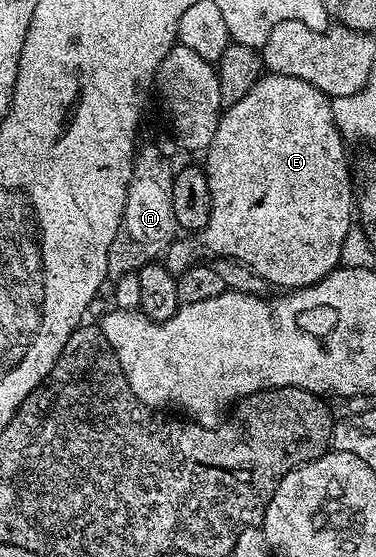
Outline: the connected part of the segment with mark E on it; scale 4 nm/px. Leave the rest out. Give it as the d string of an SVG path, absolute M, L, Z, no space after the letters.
M269 73L263 75L239 99L239 103L228 106L222 112L219 119L219 127L215 131L215 139L211 139L208 149L204 150L203 168L207 175L207 183L211 187L211 219L207 227L203 230L205 245L213 252L214 258L230 257L232 261L237 261L240 265L245 265L252 273L259 275L264 281L268 281L270 286L281 291L292 291L302 289L308 285L313 285L317 281L322 281L332 269L341 265L341 252L343 251L343 238L347 236L347 231L355 225L355 181L349 178L349 157L345 154L347 142L341 136L339 127L333 118L333 106L330 98L326 97L323 91L319 91L311 83L303 79L291 79L287 75Z

